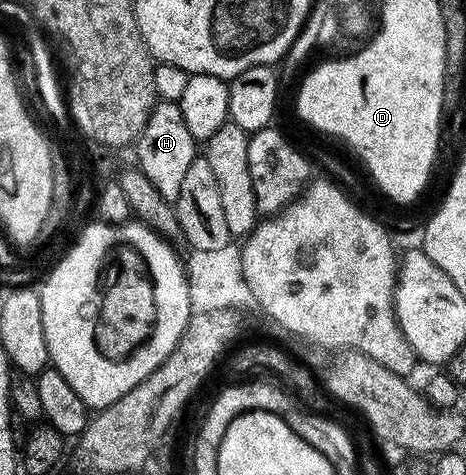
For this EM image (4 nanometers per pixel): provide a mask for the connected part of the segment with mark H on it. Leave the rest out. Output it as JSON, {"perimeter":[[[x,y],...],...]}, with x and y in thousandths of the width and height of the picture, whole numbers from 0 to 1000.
{"perimeter":[[[339,215],[307,280],[294,291],[290,316],[294,316],[292,349],[303,354],[315,381],[324,381],[333,398],[341,398],[341,415],[378,423],[401,354],[427,326],[425,295],[410,288],[410,272],[401,272],[401,255],[393,255],[386,217]]]}

